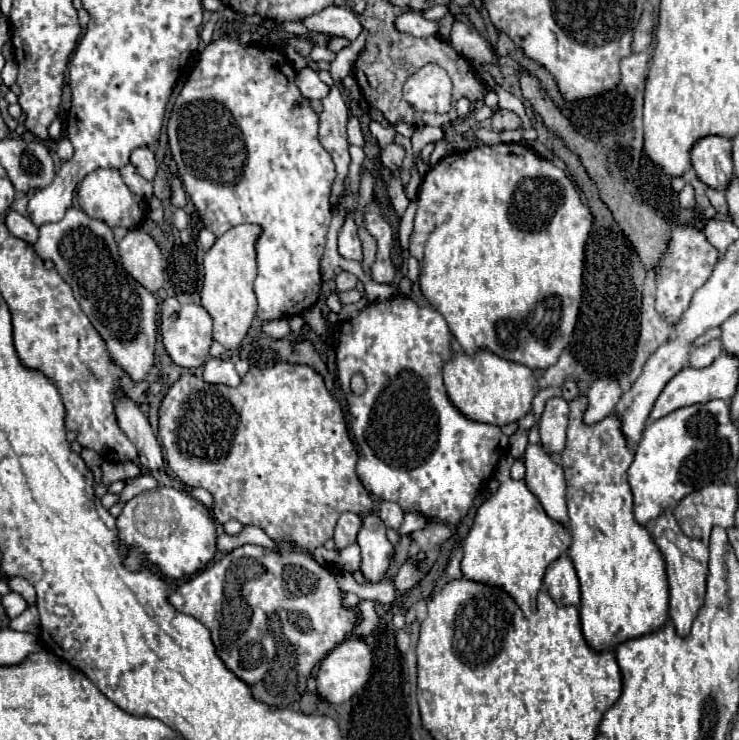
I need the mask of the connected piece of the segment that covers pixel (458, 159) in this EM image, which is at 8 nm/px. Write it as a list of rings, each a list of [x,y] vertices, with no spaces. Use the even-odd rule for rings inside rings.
[[[495,144],[495,146],[479,146],[465,152],[453,152],[445,156],[435,168],[431,168],[423,180],[421,192],[419,192],[419,210],[415,214],[415,230],[411,234],[409,252],[415,256],[421,264],[421,276],[419,286],[423,296],[429,300],[429,304],[443,314],[447,320],[455,340],[463,348],[465,354],[475,354],[479,350],[489,350],[501,358],[507,358],[511,362],[519,362],[531,370],[545,370],[553,366],[559,358],[559,354],[567,348],[569,338],[573,334],[579,304],[581,304],[581,288],[583,288],[583,262],[585,262],[585,244],[591,232],[593,216],[589,208],[579,200],[579,192],[571,178],[551,164],[549,160],[539,158],[531,148],[523,144]]]

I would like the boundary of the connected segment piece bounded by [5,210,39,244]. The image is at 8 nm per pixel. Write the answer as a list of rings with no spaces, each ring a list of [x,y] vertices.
[[[11,210],[9,216],[7,216],[7,220],[5,220],[5,224],[7,224],[7,228],[9,228],[9,232],[13,236],[17,236],[17,238],[29,242],[29,244],[33,244],[37,240],[39,230],[37,230],[37,226],[27,216]]]

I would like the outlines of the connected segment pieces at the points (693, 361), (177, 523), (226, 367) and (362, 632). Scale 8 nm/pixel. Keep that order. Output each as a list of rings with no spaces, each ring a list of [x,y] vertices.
[[[711,340],[709,344],[699,346],[691,352],[689,364],[693,368],[707,368],[713,364],[715,358],[719,358],[719,354],[721,354],[721,340]]]
[[[159,486],[153,490],[145,490],[133,496],[129,502],[125,502],[123,512],[117,516],[117,528],[119,528],[119,540],[127,544],[129,548],[127,558],[123,562],[127,570],[155,568],[165,578],[185,578],[205,568],[215,558],[215,552],[217,552],[217,546],[215,546],[217,534],[215,534],[215,522],[213,522],[211,512],[193,496],[181,490],[175,490],[171,486]]]
[[[209,358],[205,364],[203,378],[211,384],[227,384],[227,386],[239,384],[239,374],[237,374],[233,362],[223,360],[223,358]]]
[[[361,602],[359,604],[359,622],[353,630],[353,634],[357,638],[367,638],[379,624],[379,616],[375,612],[375,604],[373,602]]]

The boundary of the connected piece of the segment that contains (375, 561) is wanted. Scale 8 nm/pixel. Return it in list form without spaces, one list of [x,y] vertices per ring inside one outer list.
[[[367,514],[363,518],[363,528],[357,536],[361,548],[361,572],[367,582],[377,584],[383,580],[389,560],[393,556],[393,546],[385,536],[385,524],[379,516]]]

